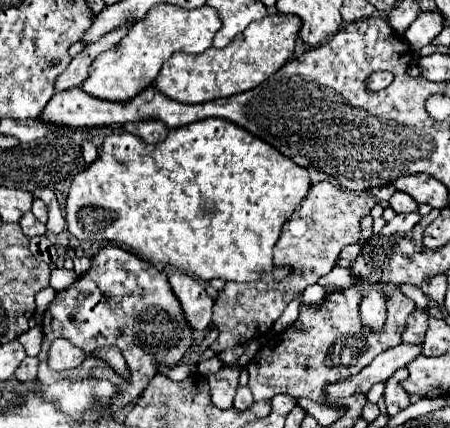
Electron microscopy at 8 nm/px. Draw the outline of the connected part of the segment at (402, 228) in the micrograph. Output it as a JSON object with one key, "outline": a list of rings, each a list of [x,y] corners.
{"outline":[[[414,212],[414,214],[398,214],[390,222],[386,222],[386,226],[380,230],[380,236],[394,236],[394,234],[410,232],[414,228],[414,224],[418,224],[420,218],[422,216],[418,212]]]}

